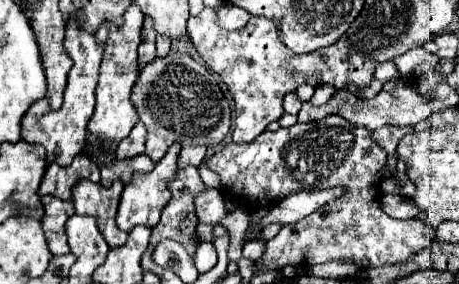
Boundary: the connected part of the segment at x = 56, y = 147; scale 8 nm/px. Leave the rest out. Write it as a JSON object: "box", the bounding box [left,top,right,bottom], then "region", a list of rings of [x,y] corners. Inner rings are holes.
{"box":[22,17,104,165],"region":[[[70,17],[68,27],[66,27],[66,51],[72,57],[74,65],[68,77],[68,85],[64,89],[64,103],[58,111],[50,109],[48,99],[44,97],[42,101],[36,101],[30,105],[26,115],[22,117],[22,139],[40,143],[46,149],[46,159],[56,161],[58,165],[70,165],[74,155],[82,153],[84,141],[86,141],[86,125],[94,113],[94,89],[98,81],[98,67],[102,61],[104,45],[96,41],[96,35],[86,31],[76,23],[74,17]]]}

